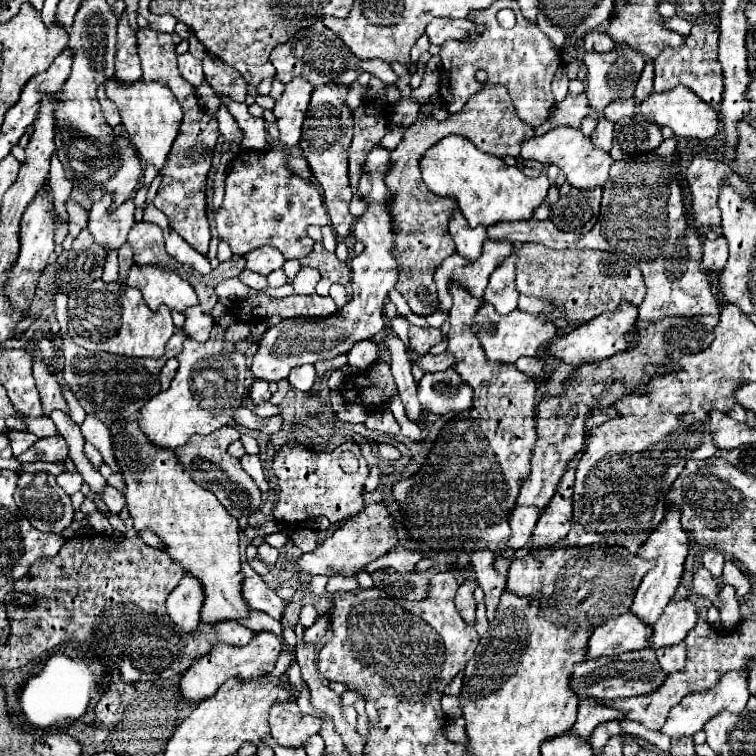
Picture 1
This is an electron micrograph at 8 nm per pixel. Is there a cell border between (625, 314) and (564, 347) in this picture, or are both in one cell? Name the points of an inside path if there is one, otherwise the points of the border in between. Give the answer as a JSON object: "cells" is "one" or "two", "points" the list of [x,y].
{"cells":"one","points":[[618,331],[603,341]]}

